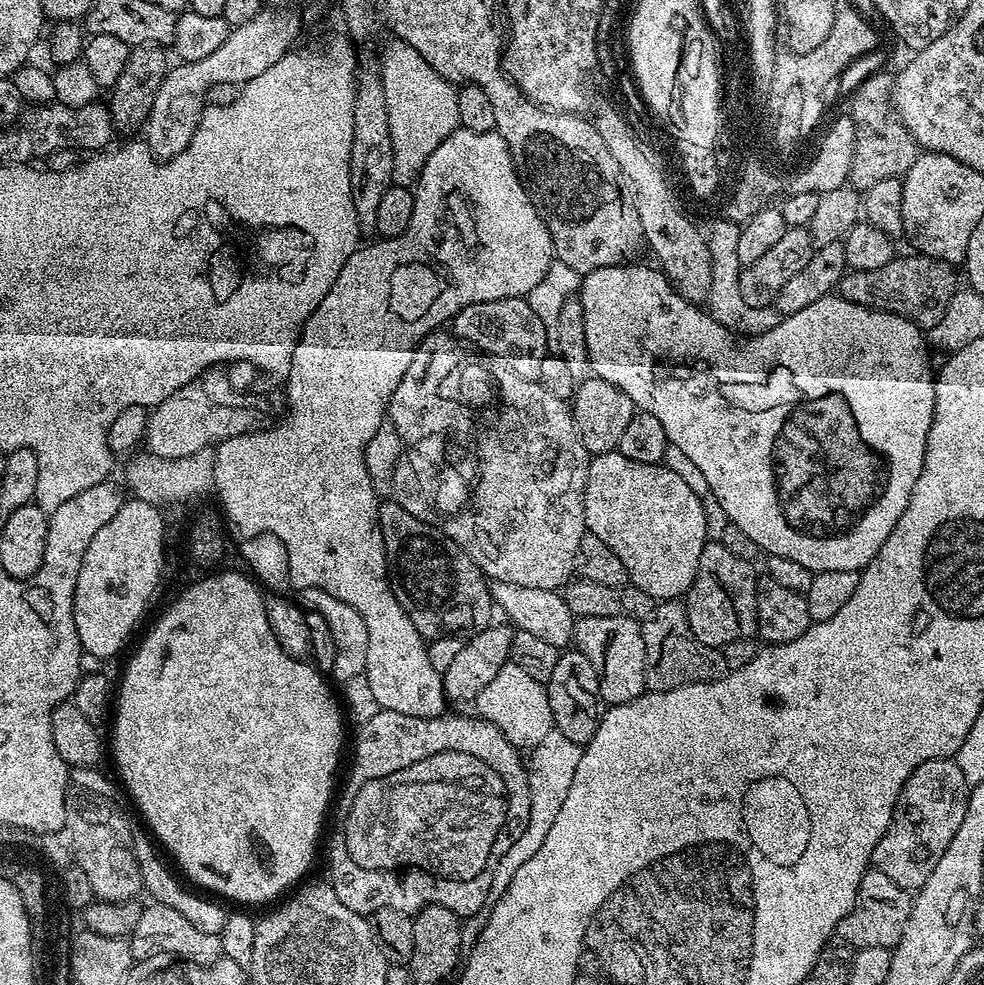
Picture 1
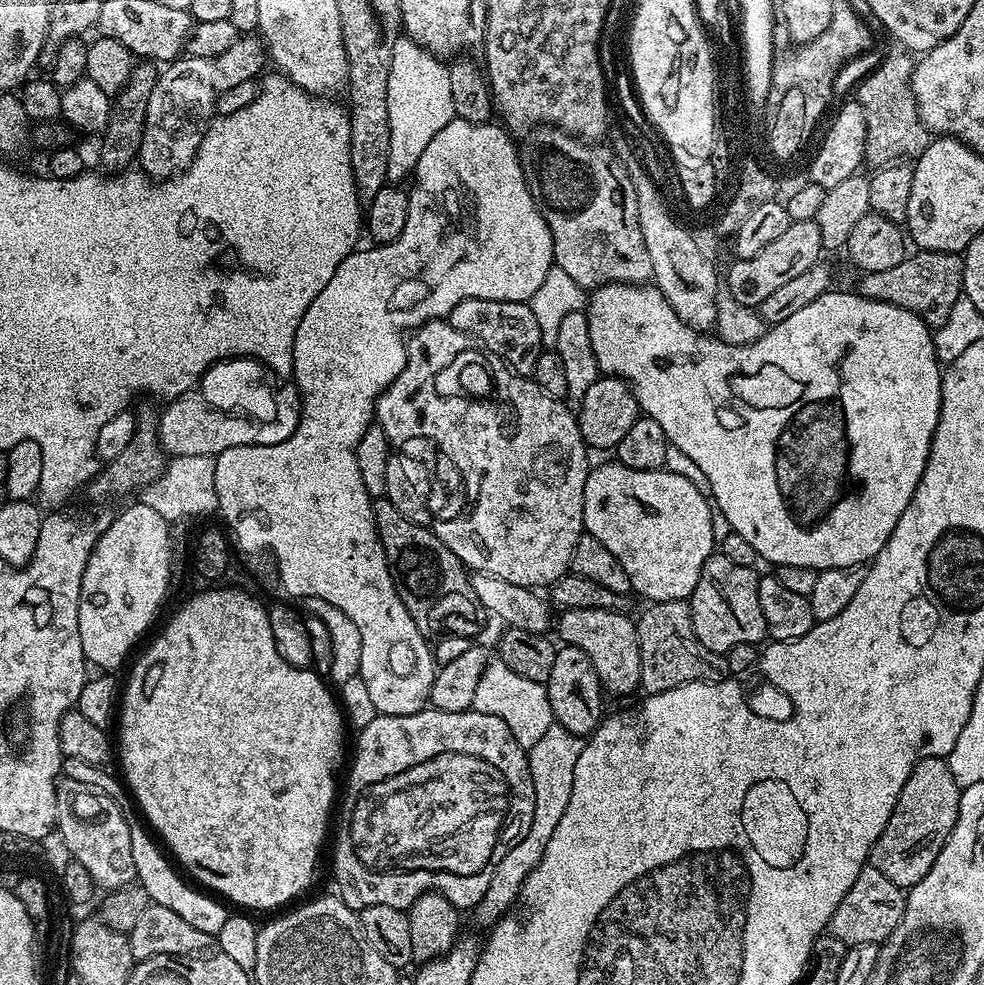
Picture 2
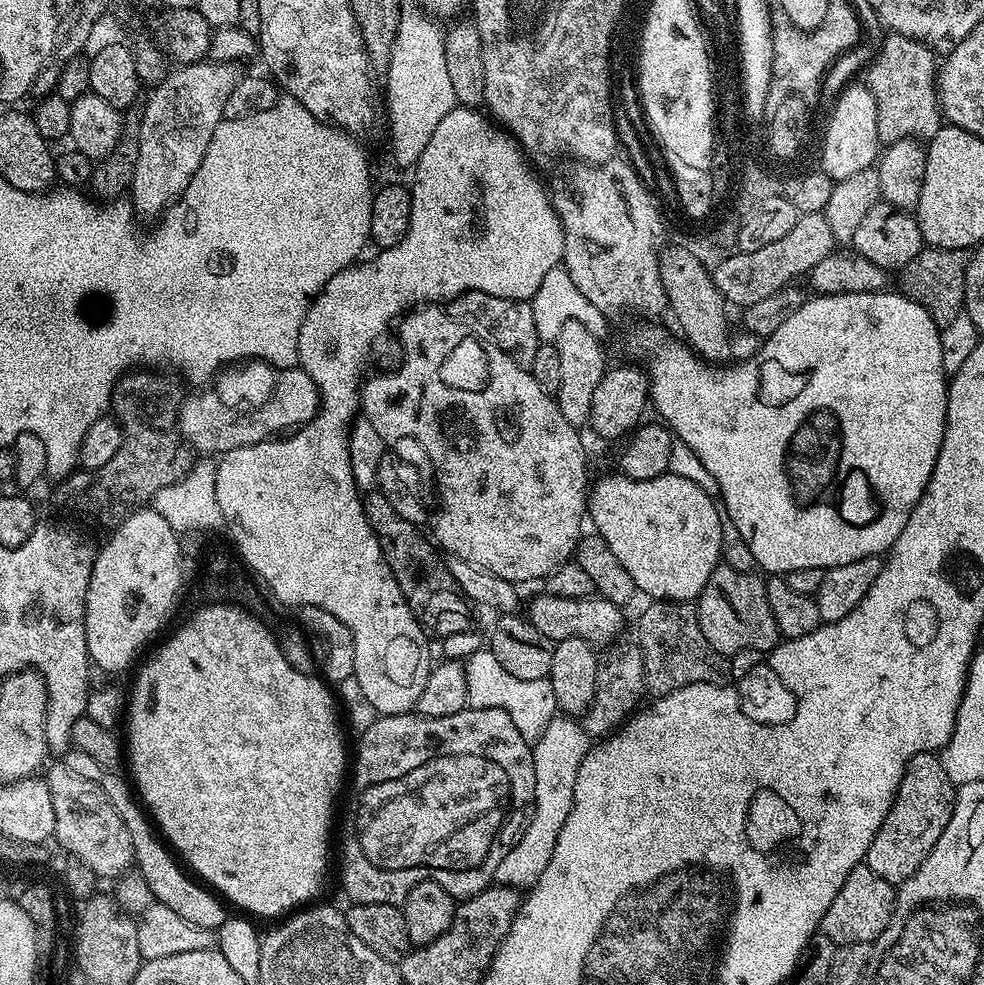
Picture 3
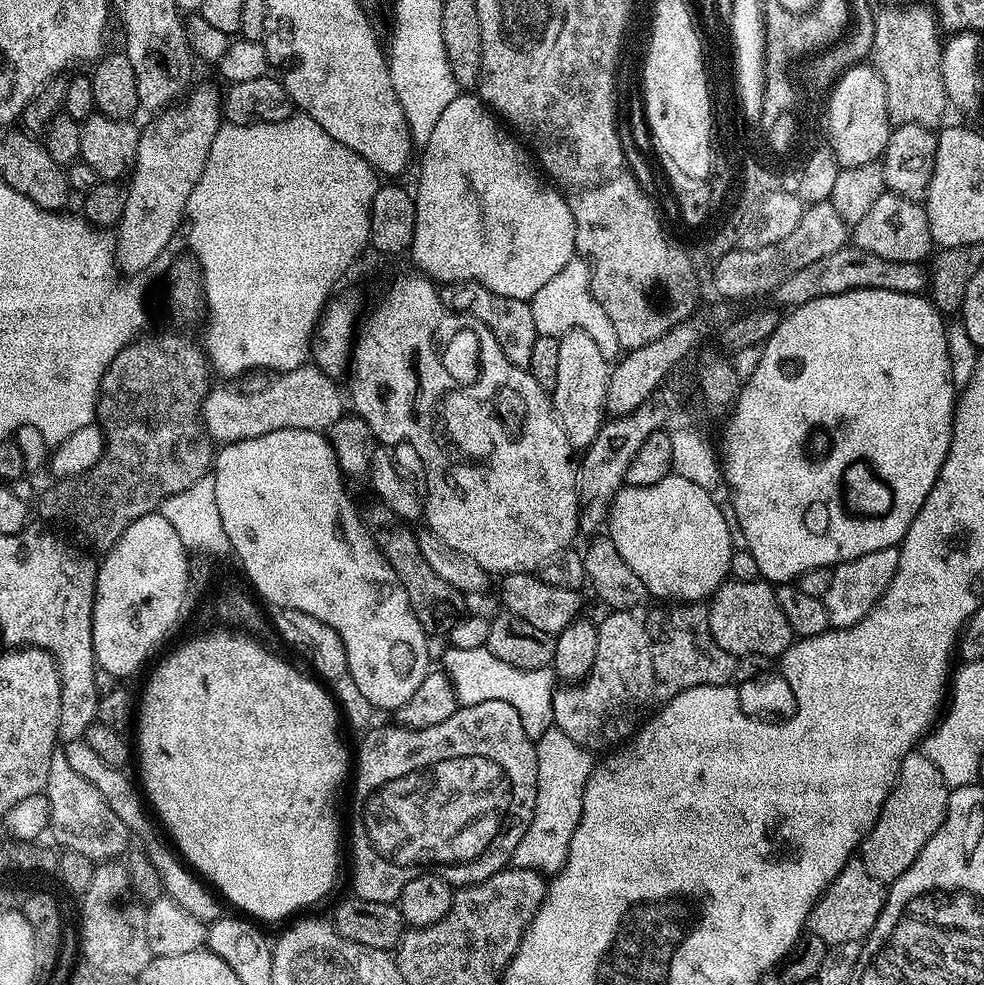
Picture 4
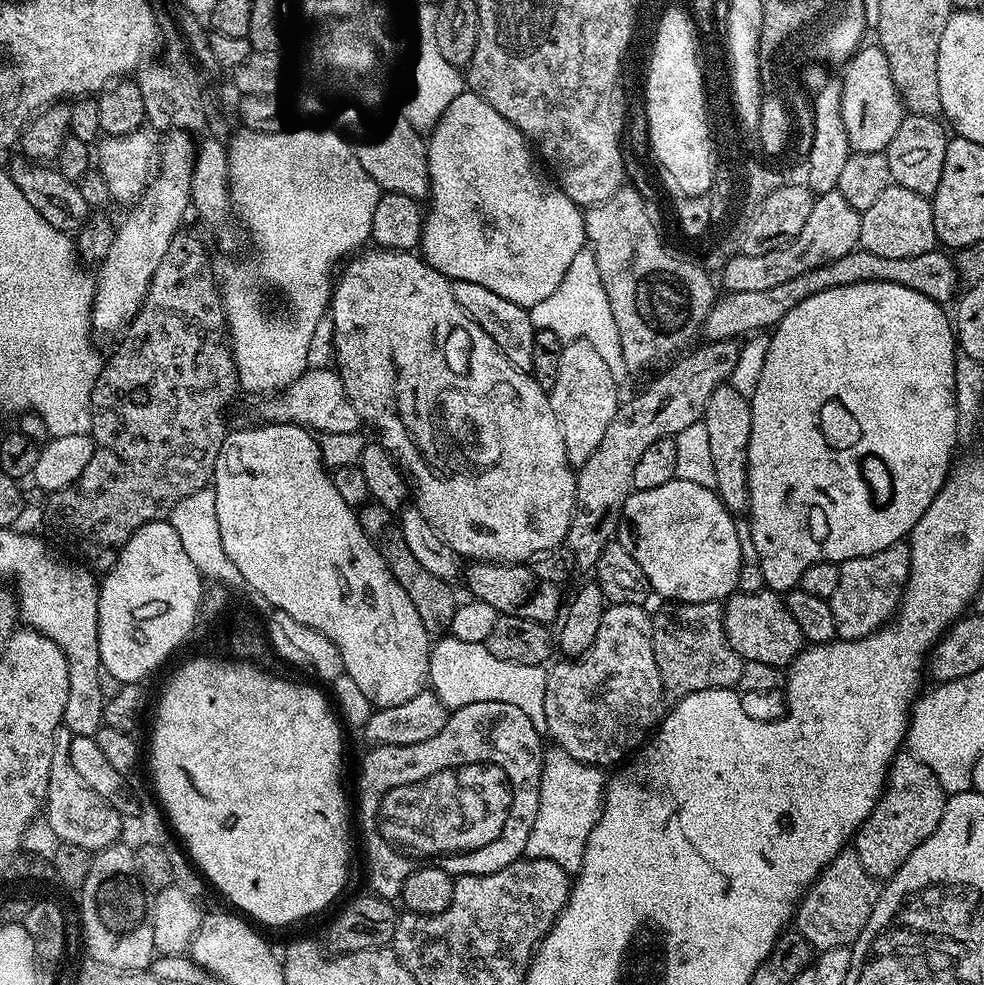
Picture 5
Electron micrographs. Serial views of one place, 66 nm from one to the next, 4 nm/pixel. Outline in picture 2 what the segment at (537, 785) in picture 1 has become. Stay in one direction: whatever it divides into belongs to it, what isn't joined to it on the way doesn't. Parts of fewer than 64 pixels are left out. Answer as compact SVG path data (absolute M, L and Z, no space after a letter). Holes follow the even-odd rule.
M553 722L549 730L546 730L546 734L542 734L538 742L528 750L528 765L531 778L534 780L534 818L531 820L530 829L524 832L523 838L496 861L494 876L490 878L490 886L486 894L470 912L472 922L476 927L484 928L483 930L491 929L505 915L519 896L526 877L541 860L546 845L550 842L555 827L558 826L558 819L565 813L570 794L573 792L574 767L577 765L584 745L581 737Z

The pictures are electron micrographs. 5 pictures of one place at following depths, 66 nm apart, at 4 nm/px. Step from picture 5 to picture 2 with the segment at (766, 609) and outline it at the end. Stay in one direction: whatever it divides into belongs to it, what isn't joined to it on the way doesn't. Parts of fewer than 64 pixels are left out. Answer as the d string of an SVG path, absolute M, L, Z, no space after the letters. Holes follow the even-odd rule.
M713 554L706 566L702 566L698 586L694 586L690 597L690 607L694 634L698 634L698 642L702 642L706 650L726 654L734 646L765 643L768 627L758 602L759 581L756 568L738 566L738 562L730 562L730 558L719 554Z

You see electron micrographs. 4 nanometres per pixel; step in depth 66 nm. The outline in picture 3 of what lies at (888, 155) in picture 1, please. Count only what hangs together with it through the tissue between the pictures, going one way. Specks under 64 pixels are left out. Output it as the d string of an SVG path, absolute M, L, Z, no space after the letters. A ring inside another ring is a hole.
M888 34L880 53L875 53L874 59L868 64L866 86L876 103L878 110L878 134L881 145L887 146L899 140L919 140L927 142L938 134L942 127L942 113L938 99L938 56L931 52L929 45L923 40L912 40L909 36Z

